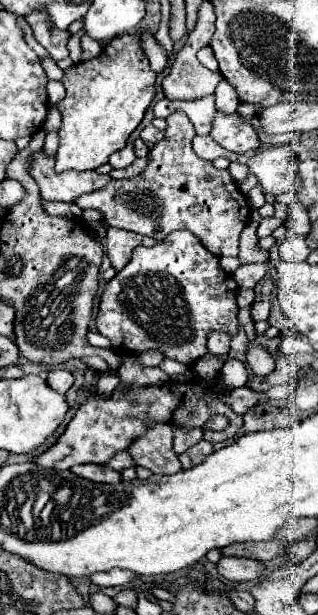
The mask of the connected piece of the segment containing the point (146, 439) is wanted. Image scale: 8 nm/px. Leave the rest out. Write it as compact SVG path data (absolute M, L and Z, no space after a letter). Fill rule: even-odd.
M147 424L147 432L137 436L135 442L129 444L127 452L131 454L135 466L143 466L153 474L169 476L181 470L181 462L173 452L173 432L169 424Z

